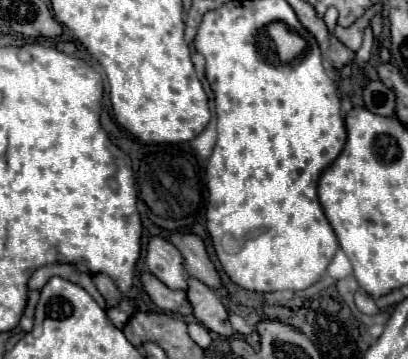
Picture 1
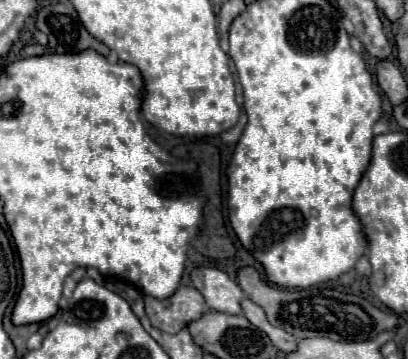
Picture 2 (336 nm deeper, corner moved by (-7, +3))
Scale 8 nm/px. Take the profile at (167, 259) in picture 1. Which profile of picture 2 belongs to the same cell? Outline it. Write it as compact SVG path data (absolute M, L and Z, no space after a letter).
M198 266L190 272L190 280L194 288L204 296L204 302L210 310L226 312L226 314L240 314L240 300L242 290L234 280L228 278L226 272L216 268Z

